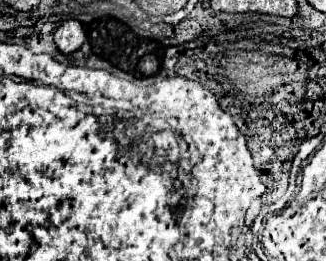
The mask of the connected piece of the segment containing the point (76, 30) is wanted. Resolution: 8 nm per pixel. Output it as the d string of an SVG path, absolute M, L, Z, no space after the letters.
M71 19L71 21L63 21L59 25L59 29L55 29L53 37L55 37L57 49L61 53L65 53L65 55L71 55L73 51L77 51L83 45L85 31L83 31L83 27L81 27L79 21Z

